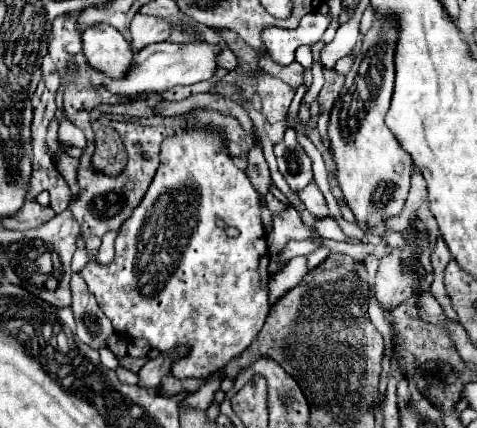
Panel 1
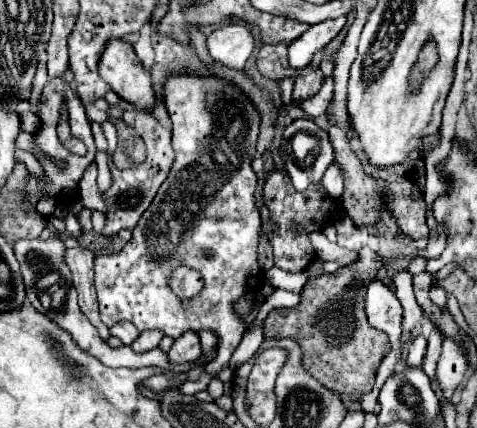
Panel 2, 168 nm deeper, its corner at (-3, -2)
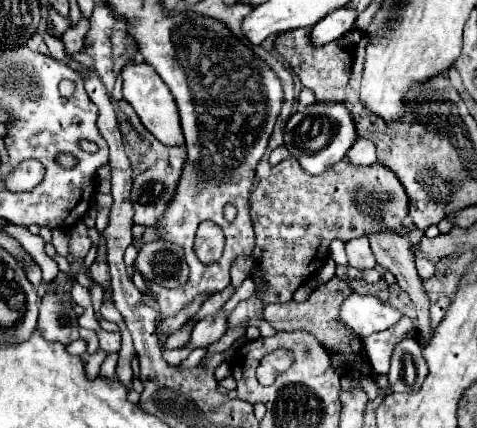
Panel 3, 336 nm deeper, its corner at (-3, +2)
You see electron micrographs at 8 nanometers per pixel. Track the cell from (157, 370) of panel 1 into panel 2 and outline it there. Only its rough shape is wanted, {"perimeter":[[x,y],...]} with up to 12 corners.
{"perimeter":[[196,332],[176,338],[170,348],[174,364],[192,362],[202,356]]}

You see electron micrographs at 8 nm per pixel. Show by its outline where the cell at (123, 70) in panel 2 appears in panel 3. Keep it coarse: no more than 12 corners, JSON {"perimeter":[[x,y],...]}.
{"perimeter":[[150,64],[122,68],[122,96],[164,144],[182,146],[178,108]]}

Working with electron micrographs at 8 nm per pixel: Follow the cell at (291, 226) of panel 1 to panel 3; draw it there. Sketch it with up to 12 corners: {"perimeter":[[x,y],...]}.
{"perimeter":[[366,236],[348,240],[348,264],[366,270],[376,266]]}

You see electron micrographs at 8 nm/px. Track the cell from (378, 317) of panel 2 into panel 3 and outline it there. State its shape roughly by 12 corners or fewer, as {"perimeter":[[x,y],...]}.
{"perimeter":[[352,294],[340,320],[360,338],[394,326],[402,312],[376,294]]}

